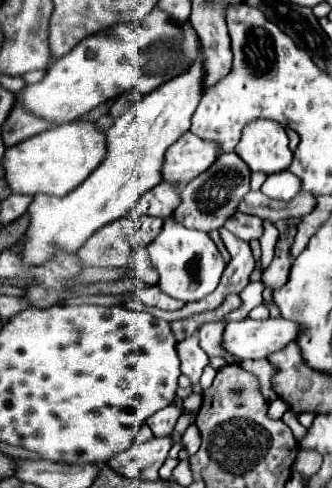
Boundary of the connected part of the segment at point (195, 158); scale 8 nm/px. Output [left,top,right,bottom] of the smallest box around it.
[161,132,217,184]

